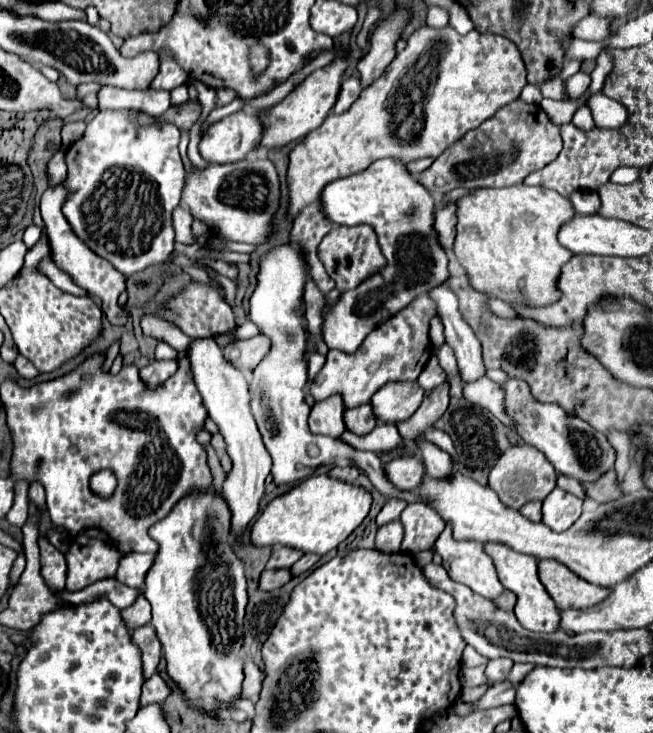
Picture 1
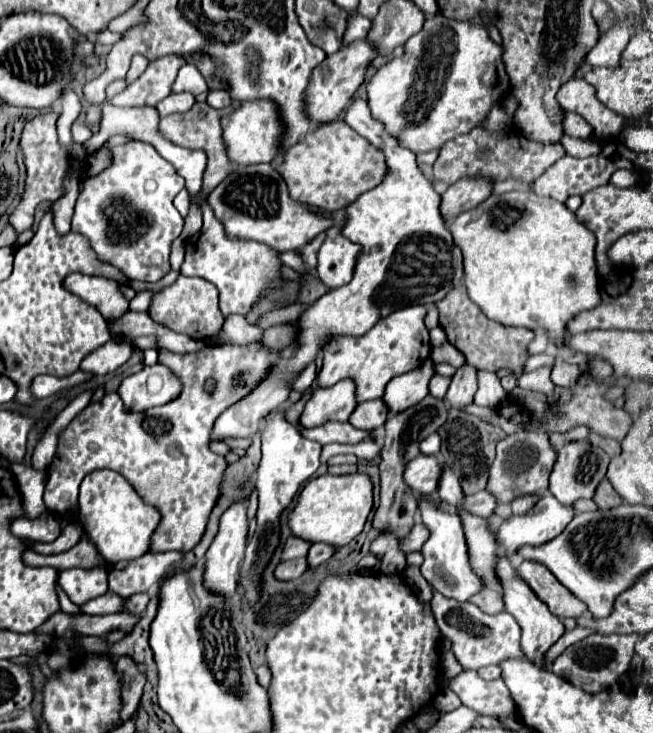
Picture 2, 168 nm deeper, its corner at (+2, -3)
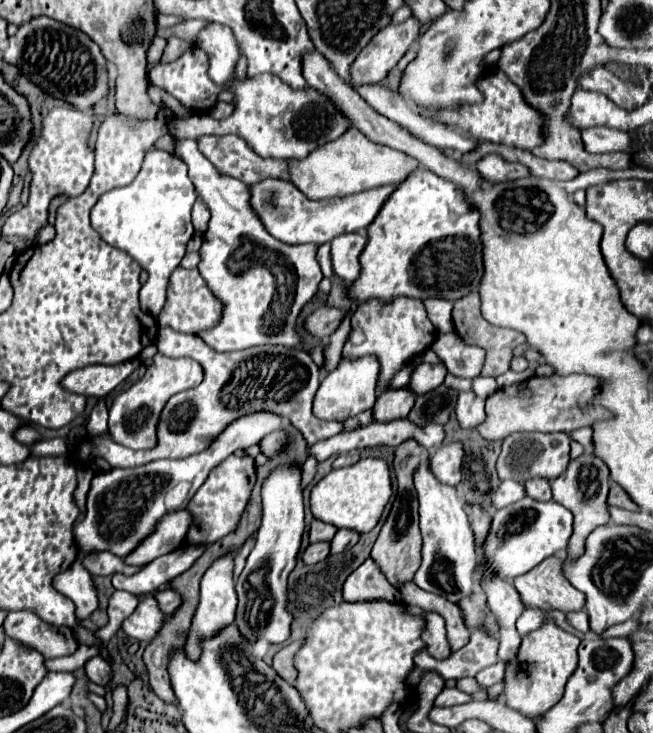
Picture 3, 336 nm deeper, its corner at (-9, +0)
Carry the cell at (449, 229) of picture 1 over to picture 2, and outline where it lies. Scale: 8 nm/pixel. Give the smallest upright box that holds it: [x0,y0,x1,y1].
[441,179,491,221]

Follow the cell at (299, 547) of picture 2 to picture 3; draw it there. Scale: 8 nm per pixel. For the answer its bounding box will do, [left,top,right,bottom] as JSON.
[310,518,336,542]

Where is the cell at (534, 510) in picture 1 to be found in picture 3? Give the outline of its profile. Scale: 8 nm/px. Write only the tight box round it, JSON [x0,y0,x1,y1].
[524,478,552,500]

